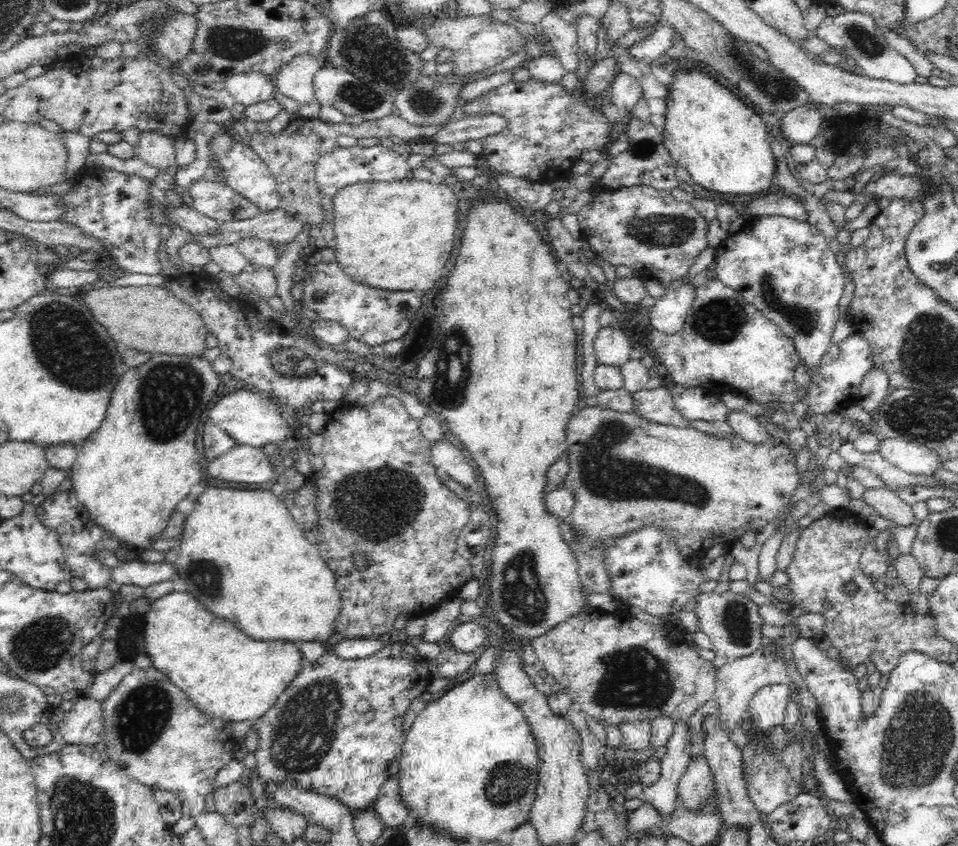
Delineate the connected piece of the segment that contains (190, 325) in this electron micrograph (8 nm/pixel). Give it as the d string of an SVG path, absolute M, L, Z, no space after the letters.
M104 284L103 287L83 292L81 301L94 314L94 320L100 322L108 330L108 334L116 342L124 344L126 348L136 348L140 352L164 352L164 354L202 354L206 348L204 340L208 330L199 312L193 310L186 302L178 300L174 293L163 287L118 286L114 288Z

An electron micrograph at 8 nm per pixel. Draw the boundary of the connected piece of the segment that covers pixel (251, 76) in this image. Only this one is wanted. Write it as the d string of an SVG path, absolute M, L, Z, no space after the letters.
M258 71L233 74L225 80L225 89L234 102L250 107L274 99L274 78Z

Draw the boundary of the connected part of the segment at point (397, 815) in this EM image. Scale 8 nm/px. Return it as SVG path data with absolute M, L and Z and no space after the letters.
M393 777L382 786L378 798L372 805L376 815L388 827L404 825L409 817L408 808L406 804L403 804L402 796L399 793L398 780Z

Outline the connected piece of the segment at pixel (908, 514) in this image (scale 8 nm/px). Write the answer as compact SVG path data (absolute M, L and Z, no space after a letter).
M888 488L866 489L863 499L866 504L872 506L874 512L880 516L896 522L898 526L910 526L918 523L912 507L906 504L894 491Z

